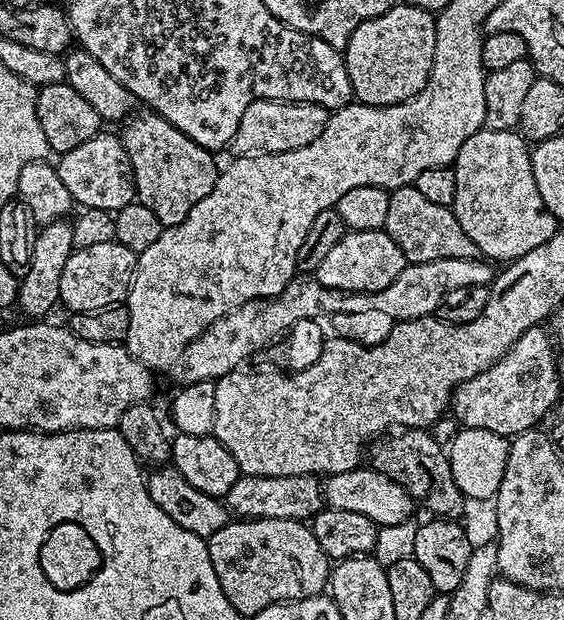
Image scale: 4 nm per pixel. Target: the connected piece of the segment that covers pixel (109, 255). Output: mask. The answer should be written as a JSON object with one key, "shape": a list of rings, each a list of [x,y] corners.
{"shape":[[[117,241],[97,244],[94,248],[75,249],[65,264],[65,272],[61,272],[59,302],[67,305],[71,314],[93,312],[126,303],[136,261],[136,254]]]}

